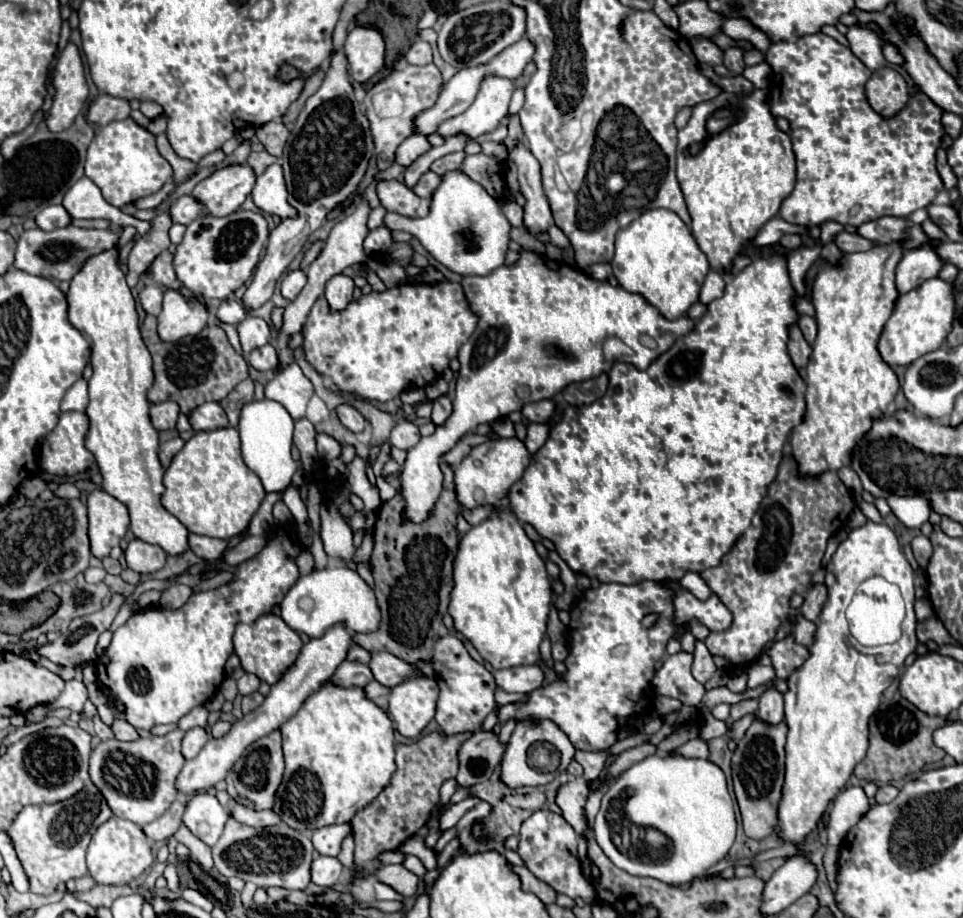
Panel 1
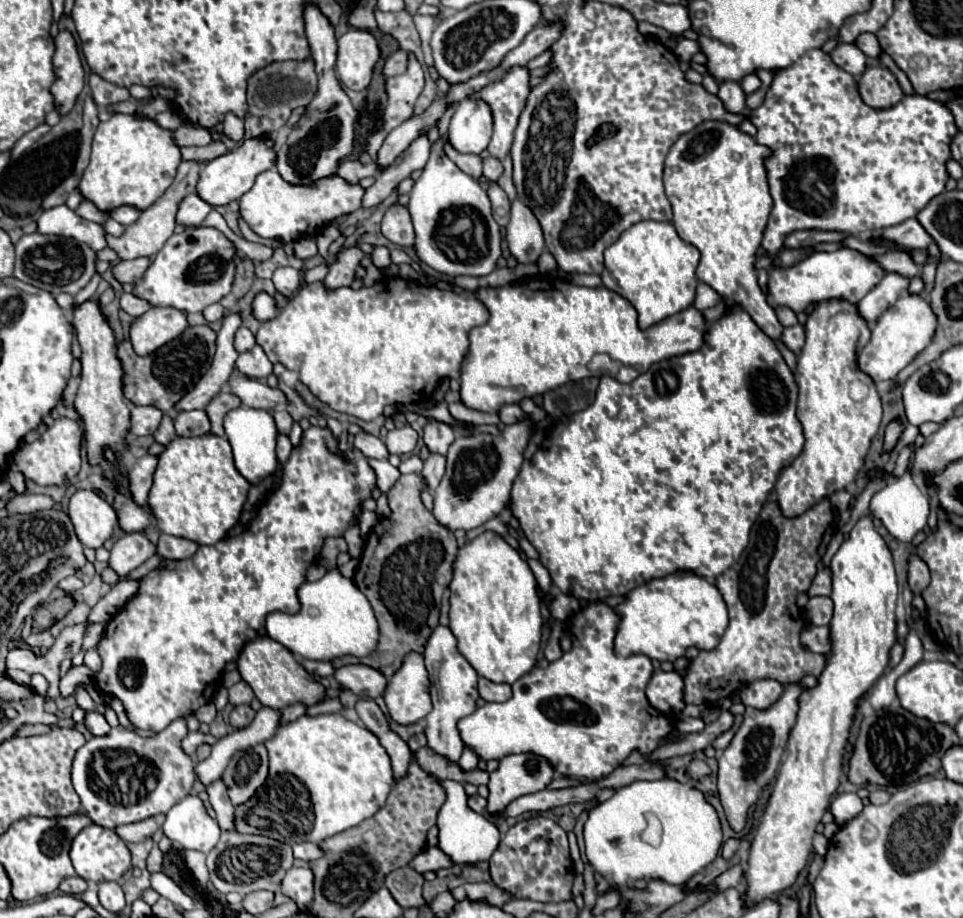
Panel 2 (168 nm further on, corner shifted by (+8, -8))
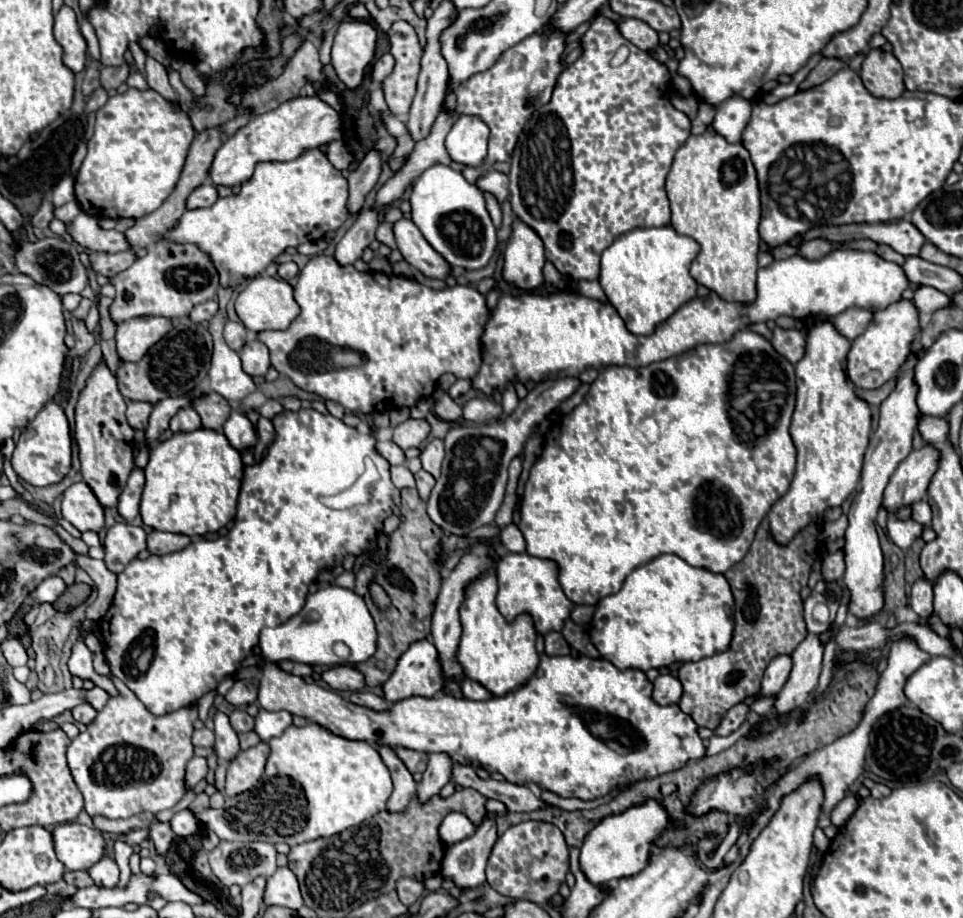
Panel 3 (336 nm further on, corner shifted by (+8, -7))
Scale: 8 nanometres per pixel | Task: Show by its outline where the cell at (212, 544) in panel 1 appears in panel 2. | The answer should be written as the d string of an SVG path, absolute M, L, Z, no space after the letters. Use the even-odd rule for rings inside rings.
M160 534L158 540L158 554L168 558L168 560L184 560L190 558L198 552L198 544L186 538L178 538L178 536L168 536L168 534Z

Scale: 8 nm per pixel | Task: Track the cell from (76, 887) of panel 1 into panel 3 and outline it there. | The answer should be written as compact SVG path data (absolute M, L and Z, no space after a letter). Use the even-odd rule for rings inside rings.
M68 871L68 873L64 875L64 881L66 881L68 885L72 885L72 887L78 887L78 889L94 885L94 881L90 879L90 875L88 875L86 871Z

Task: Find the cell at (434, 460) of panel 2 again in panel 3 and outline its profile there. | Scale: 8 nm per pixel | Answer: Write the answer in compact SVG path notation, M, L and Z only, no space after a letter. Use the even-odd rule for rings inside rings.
M422 469L422 471L418 471L418 473L414 475L414 479L416 479L416 489L418 489L420 499L426 501L428 495L430 495L430 491L432 491L432 487L434 487L434 483L436 483L434 477Z

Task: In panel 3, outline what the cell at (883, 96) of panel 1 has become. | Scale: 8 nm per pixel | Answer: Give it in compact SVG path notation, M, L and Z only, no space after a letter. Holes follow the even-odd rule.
M870 49L864 57L860 71L864 87L884 99L898 99L904 93L904 73L902 65L892 53L884 53L882 49Z

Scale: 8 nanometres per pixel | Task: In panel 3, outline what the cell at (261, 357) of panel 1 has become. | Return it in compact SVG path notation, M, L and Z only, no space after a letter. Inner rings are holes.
M250 339L242 351L240 351L240 359L242 359L242 369L256 377L256 375L266 375L268 367L270 367L270 357L268 357L268 347L264 343L260 343L258 339Z

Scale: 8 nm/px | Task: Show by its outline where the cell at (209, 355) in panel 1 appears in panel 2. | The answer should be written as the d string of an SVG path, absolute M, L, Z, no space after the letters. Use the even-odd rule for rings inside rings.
M190 326L182 336L174 338L172 342L164 344L156 352L148 356L138 356L130 344L124 340L118 344L118 356L124 364L126 372L126 386L124 396L138 406L156 406L164 414L174 410L174 404L194 388L200 376L210 368L214 352L216 352L216 334L208 326Z

